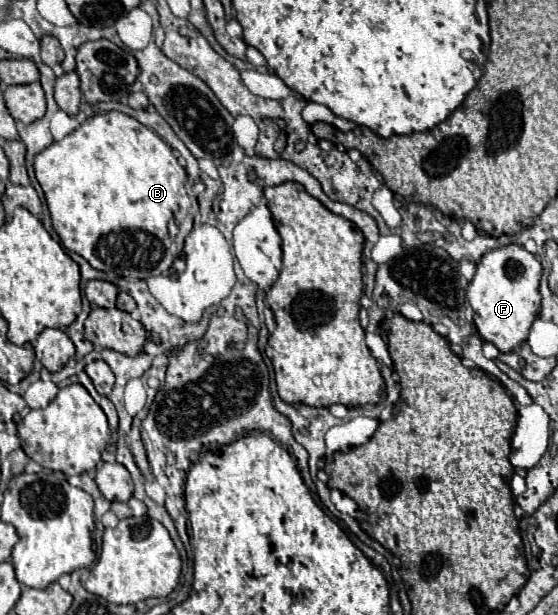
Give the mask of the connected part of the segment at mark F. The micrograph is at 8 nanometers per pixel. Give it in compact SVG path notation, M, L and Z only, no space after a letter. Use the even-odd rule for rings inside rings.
M507 244L503 248L485 252L479 260L477 274L467 290L467 300L473 308L473 324L477 326L479 334L495 344L501 352L511 352L515 346L527 340L527 332L541 306L541 274L541 262L535 258L535 254L529 254L519 244Z

